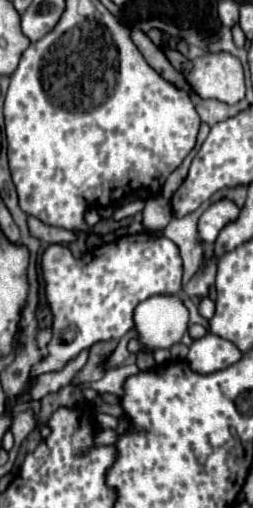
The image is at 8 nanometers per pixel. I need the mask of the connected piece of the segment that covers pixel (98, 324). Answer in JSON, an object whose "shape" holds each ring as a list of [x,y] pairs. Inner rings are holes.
{"shape":[[[140,232],[122,236],[120,240],[108,242],[104,246],[92,248],[84,258],[76,260],[70,250],[62,244],[50,244],[42,256],[42,272],[46,280],[46,294],[54,314],[54,338],[48,344],[48,356],[32,368],[32,376],[42,372],[62,368],[70,358],[74,358],[80,350],[90,348],[98,340],[118,340],[124,332],[132,328],[132,310],[138,302],[154,296],[154,294],[176,294],[182,286],[182,260],[178,256],[178,248],[164,238],[153,238],[152,234]],[[74,328],[74,342],[64,342],[64,334]]]}

